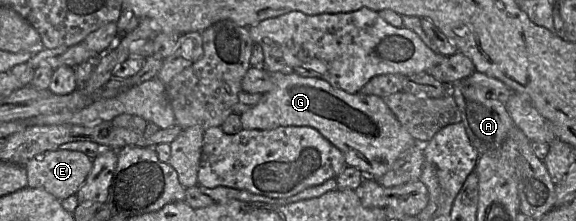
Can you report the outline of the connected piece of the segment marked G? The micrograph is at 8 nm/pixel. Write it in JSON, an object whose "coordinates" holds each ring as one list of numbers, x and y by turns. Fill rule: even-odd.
{"coordinates":[[296,73,269,74,273,81,273,88,262,94,255,106,240,114,241,125,244,129,270,130,280,126,312,127,344,154,347,166,355,167,362,172,362,179,365,175,371,175,374,180,388,172,400,156,417,143,400,124,382,97,366,95,360,91,355,94,347,93,333,87,325,80]]}

